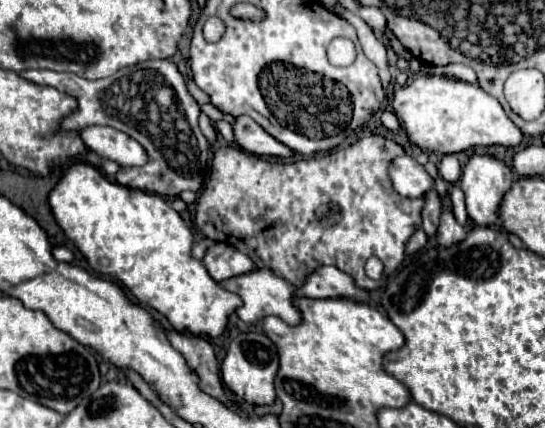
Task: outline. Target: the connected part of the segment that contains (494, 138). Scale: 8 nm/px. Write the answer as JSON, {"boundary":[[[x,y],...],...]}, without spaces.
{"boundary":[[[420,74],[412,84],[394,92],[394,114],[400,118],[412,144],[436,154],[456,154],[478,146],[520,146],[522,132],[506,116],[500,102],[478,84],[468,84],[448,76]]]}

